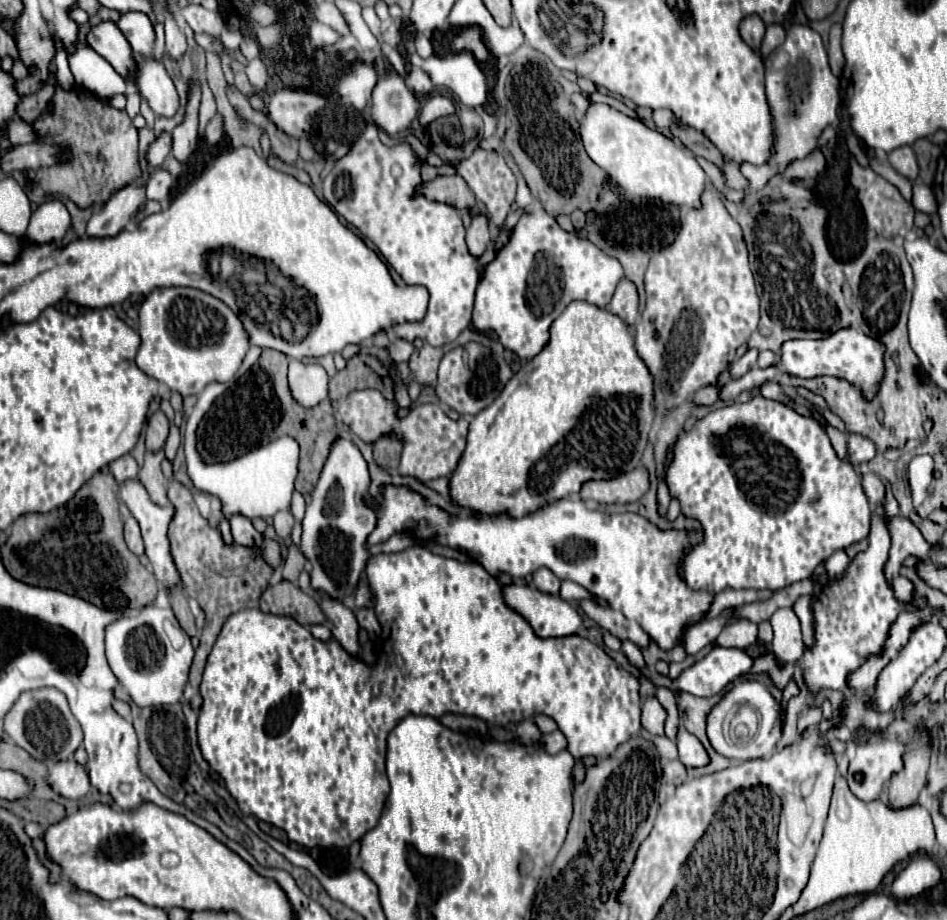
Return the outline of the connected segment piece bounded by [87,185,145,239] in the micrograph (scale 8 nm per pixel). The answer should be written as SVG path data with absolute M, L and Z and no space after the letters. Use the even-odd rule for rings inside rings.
M129 185L117 191L105 205L97 207L87 223L87 237L115 237L123 231L145 197L145 187Z

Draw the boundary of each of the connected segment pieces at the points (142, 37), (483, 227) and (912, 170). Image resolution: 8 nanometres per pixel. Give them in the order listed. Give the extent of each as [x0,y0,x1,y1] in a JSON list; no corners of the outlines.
[[117,13,155,57],[467,217,491,257],[887,147,919,181]]

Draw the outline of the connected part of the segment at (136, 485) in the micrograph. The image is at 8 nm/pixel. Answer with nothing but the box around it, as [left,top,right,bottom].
[119,479,181,589]

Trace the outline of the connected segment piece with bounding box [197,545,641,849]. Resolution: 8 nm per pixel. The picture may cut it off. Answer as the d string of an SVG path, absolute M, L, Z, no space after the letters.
M409 547L401 553L379 553L373 555L367 565L367 581L371 587L371 593L375 595L375 613L381 625L381 640L385 641L385 651L389 656L381 655L377 665L367 665L361 659L349 657L337 645L335 641L319 641L315 639L305 627L297 625L291 617L271 615L263 613L261 609L243 609L233 613L207 659L203 681L201 681L201 697L203 707L199 711L199 747L225 783L229 793L237 799L241 809L249 809L257 819L273 823L281 827L291 841L303 845L303 847L349 847L353 841L359 841L369 829L373 829L381 817L381 811L385 807L387 795L389 795L389 781L385 777L385 737L389 735L389 729L393 729L393 721L397 717L405 717L407 714L431 715L441 717L443 713L461 713L469 717L479 717L483 721L489 721L493 725L503 725L503 713L505 713L505 725L519 723L521 719L533 719L537 713L549 715L559 725L561 733L567 737L567 751L575 759L583 759L587 755L597 759L611 757L621 743L625 743L631 735L635 735L641 729L641 699L639 699L639 681L623 671L597 643L585 637L563 637L563 639L541 639L533 633L531 625L509 605L503 601L503 589L499 581L489 575L479 563L465 563L451 557L437 555L425 547Z

